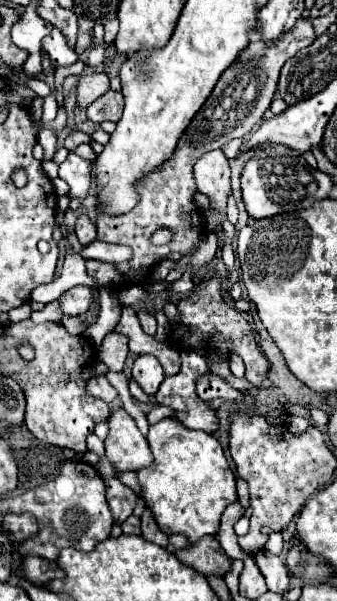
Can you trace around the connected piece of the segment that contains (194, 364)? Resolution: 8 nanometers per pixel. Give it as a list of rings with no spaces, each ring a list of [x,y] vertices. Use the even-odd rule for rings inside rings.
[[[183,351],[181,353],[181,371],[173,377],[165,377],[165,381],[159,387],[159,393],[155,395],[155,401],[157,401],[157,405],[171,407],[173,413],[175,413],[175,419],[183,427],[205,431],[205,433],[215,433],[217,427],[219,427],[219,419],[217,419],[215,411],[203,399],[199,399],[197,393],[195,393],[195,381],[197,381],[199,375],[207,373],[205,369],[209,369],[205,353],[201,353],[201,351],[195,351],[195,353],[193,351]]]

